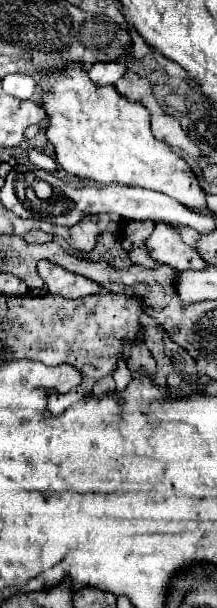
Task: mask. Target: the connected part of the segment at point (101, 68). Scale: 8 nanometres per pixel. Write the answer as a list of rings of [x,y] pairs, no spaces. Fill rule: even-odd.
[[[99,62],[99,64],[93,64],[89,68],[89,76],[95,84],[99,86],[105,86],[105,84],[115,84],[123,74],[125,74],[125,66],[123,64],[117,64],[117,62]]]

